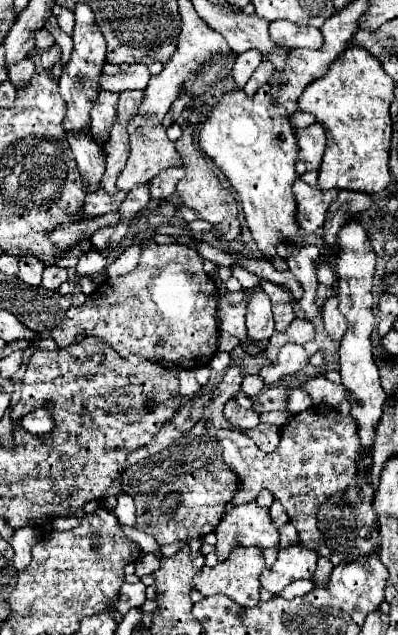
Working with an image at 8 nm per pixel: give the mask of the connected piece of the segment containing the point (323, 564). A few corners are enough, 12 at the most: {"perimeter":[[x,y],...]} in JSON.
{"perimeter":[[319,557],[311,581],[325,585],[333,565]]}

